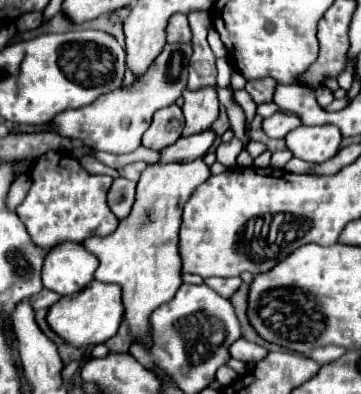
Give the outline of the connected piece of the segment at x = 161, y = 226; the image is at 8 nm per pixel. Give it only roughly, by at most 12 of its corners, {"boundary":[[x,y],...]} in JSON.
{"boundary":[[203,160],[141,172],[131,214],[83,244],[123,288],[133,340],[181,280],[185,202]]}

